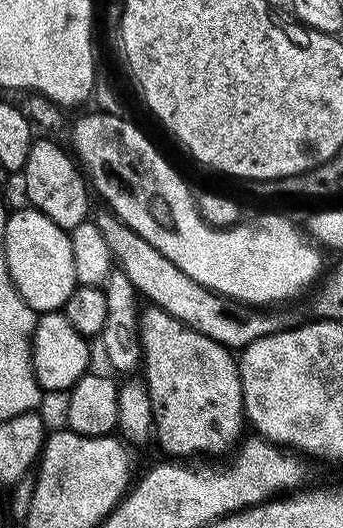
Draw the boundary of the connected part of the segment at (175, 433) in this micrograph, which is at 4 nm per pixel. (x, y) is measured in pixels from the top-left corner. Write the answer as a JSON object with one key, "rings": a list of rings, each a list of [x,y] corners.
{"rings":[[[152,304],[144,305],[139,312],[139,348],[141,378],[151,401],[153,438],[167,453],[164,455],[175,460],[191,460],[196,457],[194,454],[223,454],[228,449],[227,454],[245,434],[242,376],[236,355],[217,340],[194,331]]]}

